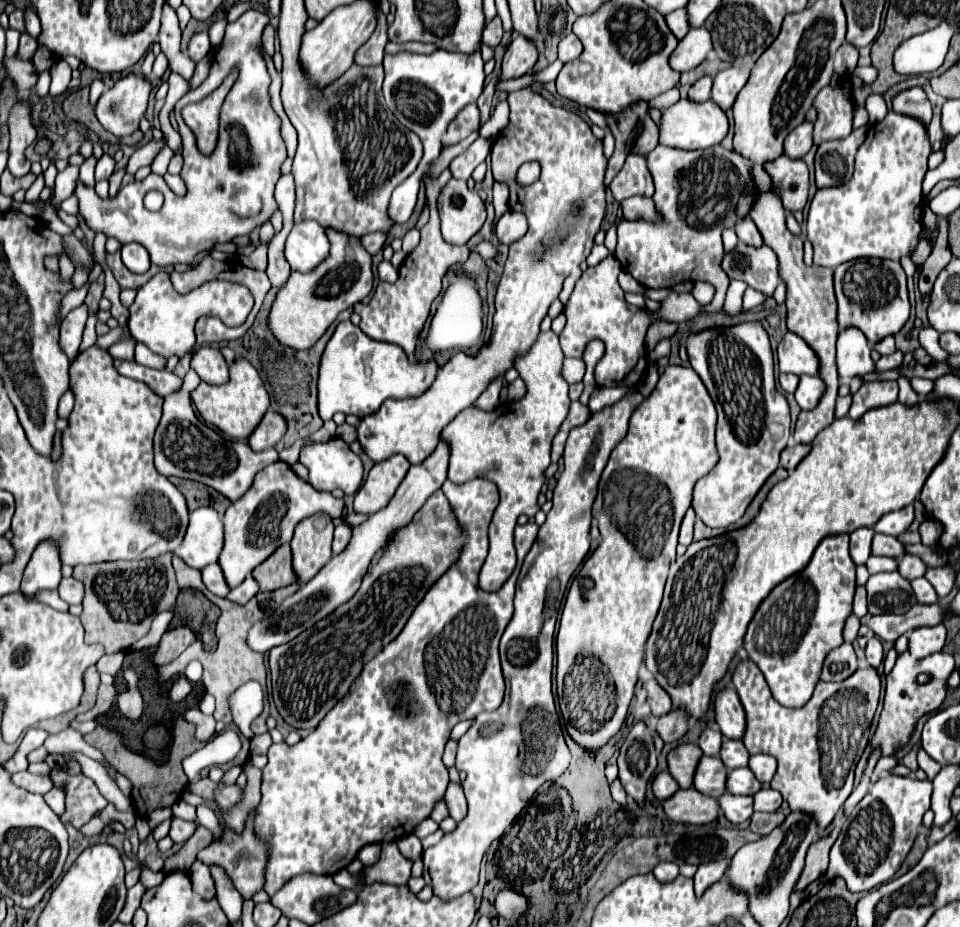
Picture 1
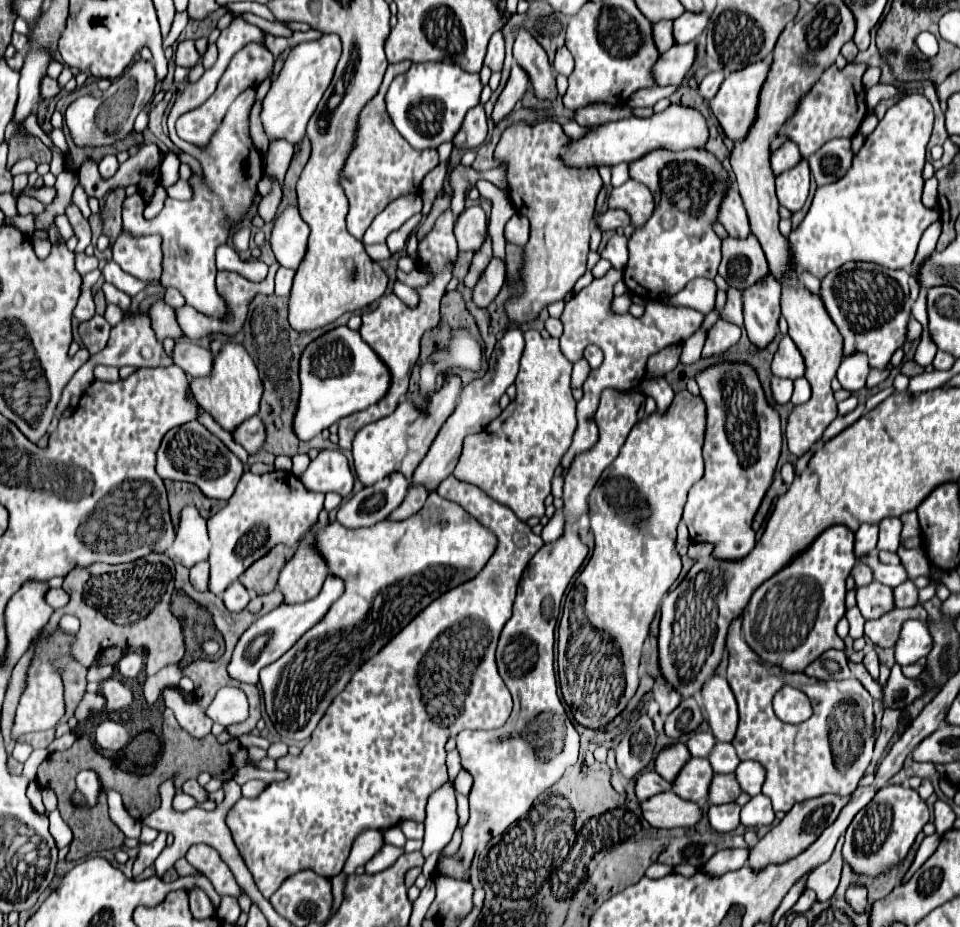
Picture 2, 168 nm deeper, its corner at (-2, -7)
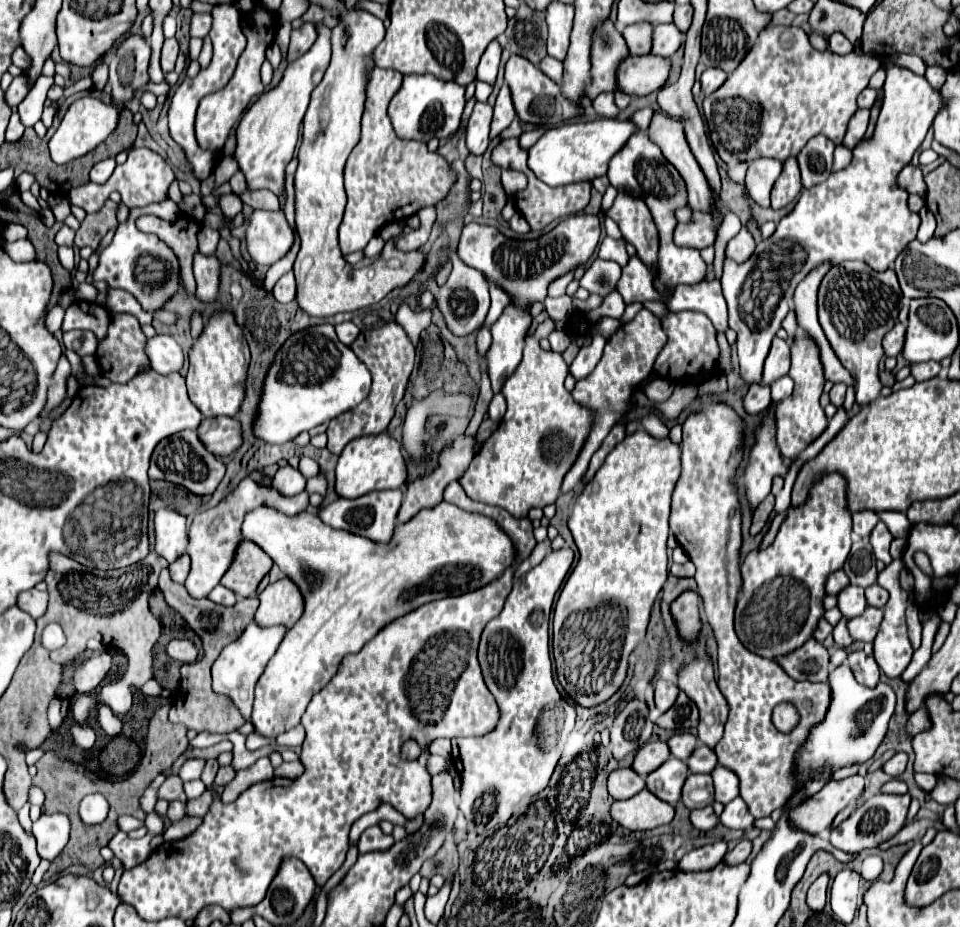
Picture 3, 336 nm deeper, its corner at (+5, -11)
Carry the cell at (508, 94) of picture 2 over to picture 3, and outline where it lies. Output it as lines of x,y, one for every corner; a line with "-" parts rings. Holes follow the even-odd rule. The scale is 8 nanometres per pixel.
503,85
495,103
495,115
493,115
493,123
491,123
491,139
495,139
501,131
505,131
511,121
515,119
515,107
511,101
511,93
509,87

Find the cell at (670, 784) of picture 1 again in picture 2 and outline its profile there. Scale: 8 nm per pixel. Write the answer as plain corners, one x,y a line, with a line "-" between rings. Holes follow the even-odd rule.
644,771
644,775
640,775
640,779
636,779
636,795
640,801
650,799
652,795
670,791
672,785
666,779
660,779
660,775
656,775
656,771

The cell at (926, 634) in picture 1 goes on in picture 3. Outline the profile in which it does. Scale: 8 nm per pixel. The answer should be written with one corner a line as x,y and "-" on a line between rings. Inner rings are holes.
895,559
891,565
887,565
879,575
877,575
877,585
881,585
883,589
889,591
889,601
883,609
883,623
881,623
881,629
873,641
873,657
877,661
877,665
881,667
881,671
893,679
893,677
901,677
901,673
905,671
905,667
909,665
911,661
911,655
913,655
913,647
909,643
909,637
907,637
907,623
905,623
905,609
907,605
913,601
913,595
903,591
899,587
899,571
903,569
903,561
901,559

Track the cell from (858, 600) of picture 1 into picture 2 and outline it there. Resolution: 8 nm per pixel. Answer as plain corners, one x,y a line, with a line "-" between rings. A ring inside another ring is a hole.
852,607
846,611
846,619
850,623
850,637
852,639
858,639
864,635
864,617
860,615
860,609
858,607

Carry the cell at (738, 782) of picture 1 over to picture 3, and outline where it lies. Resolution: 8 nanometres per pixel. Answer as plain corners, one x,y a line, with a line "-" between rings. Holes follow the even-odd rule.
689,775
683,783
681,801
689,809
705,807
713,803
713,781
711,775

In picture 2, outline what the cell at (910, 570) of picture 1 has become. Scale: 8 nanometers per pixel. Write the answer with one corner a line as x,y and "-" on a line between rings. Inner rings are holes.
872,551
872,555
866,555
862,559
862,563
870,565
872,571
876,571
876,581
888,585
888,587
898,587
900,583
908,581
908,573
904,569
904,565
884,565
876,559
876,551

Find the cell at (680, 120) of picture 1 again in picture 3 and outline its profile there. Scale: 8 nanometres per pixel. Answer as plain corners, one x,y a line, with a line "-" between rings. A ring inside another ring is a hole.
597,119
593,123
563,123
547,129
537,139
537,143
529,147
527,165
537,179
551,187
593,181
595,177
605,175
609,159
623,147
623,143
629,139
629,135
633,135
633,131
637,131
633,123
615,119

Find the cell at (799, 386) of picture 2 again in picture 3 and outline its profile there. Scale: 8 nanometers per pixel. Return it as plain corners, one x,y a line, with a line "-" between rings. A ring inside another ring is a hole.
785,375
777,381
773,381
769,387
771,387
771,399
773,399
773,403
777,403
793,393
793,379
789,375

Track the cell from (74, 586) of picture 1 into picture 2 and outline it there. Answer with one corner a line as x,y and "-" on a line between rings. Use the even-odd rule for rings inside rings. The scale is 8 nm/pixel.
50,589
48,595
46,595
46,599
48,599
48,603
54,609
60,609
60,607
64,607
70,601
70,597
68,597
68,593
64,589

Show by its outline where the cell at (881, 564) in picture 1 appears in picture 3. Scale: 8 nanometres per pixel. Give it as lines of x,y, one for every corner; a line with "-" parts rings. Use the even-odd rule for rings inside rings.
839,569
833,575
829,575
829,579
825,581
825,593
827,595
837,595
847,585
849,585
849,579
845,579
845,573

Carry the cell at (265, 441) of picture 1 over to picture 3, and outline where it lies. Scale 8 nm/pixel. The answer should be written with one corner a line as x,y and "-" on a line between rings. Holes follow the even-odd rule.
233,417
203,419
197,427
197,437
209,453
217,457
231,455
241,445
241,425

